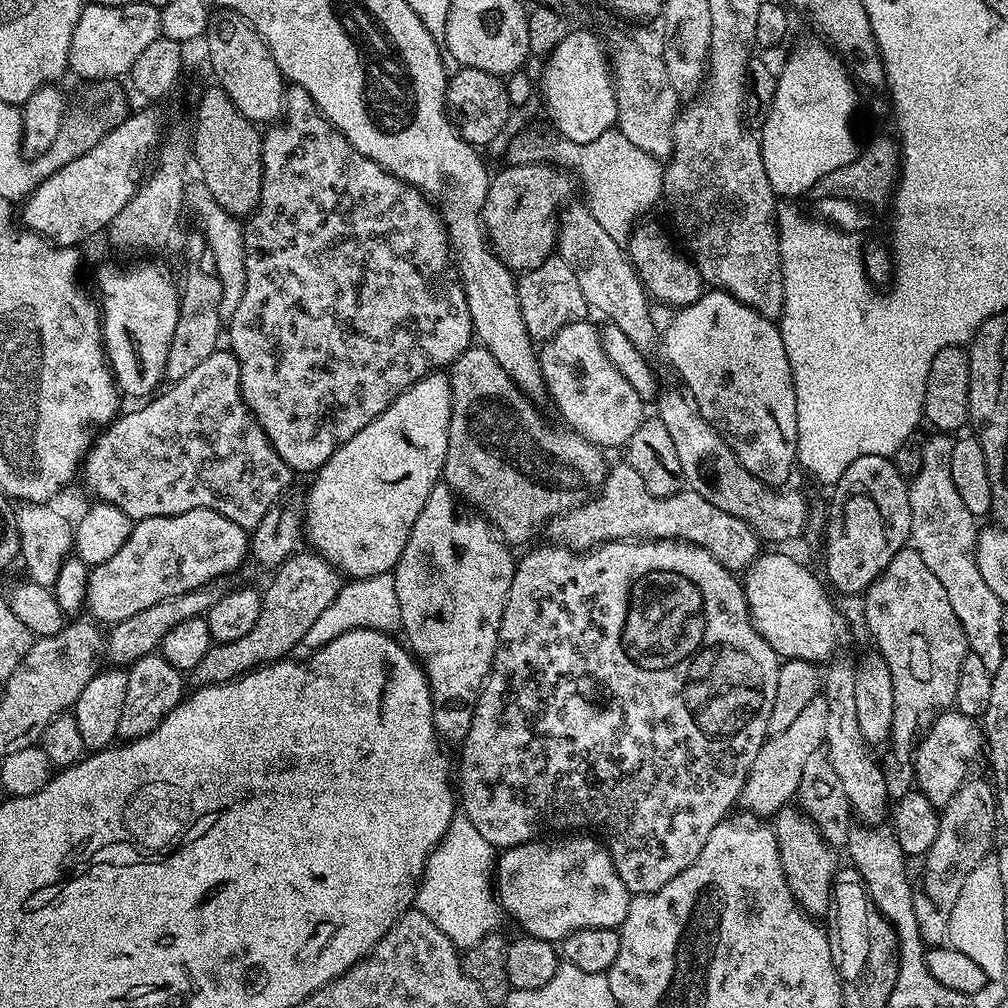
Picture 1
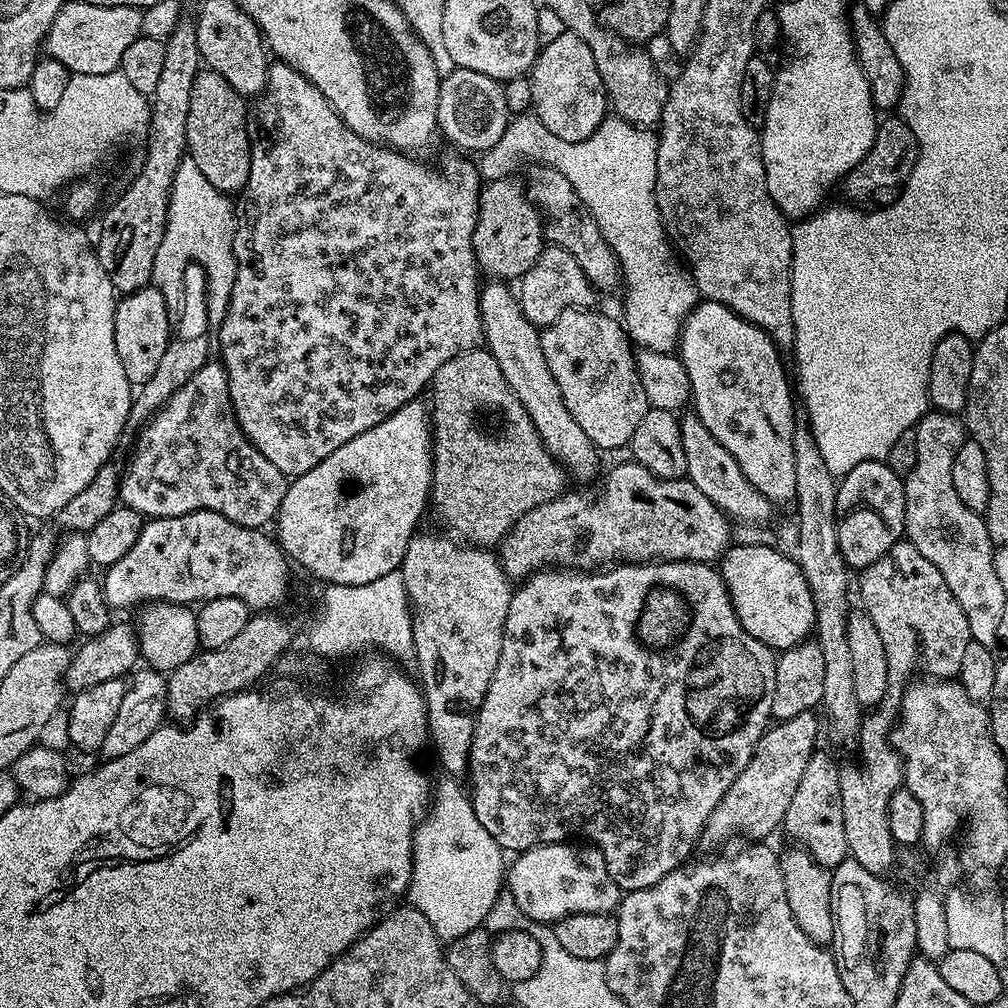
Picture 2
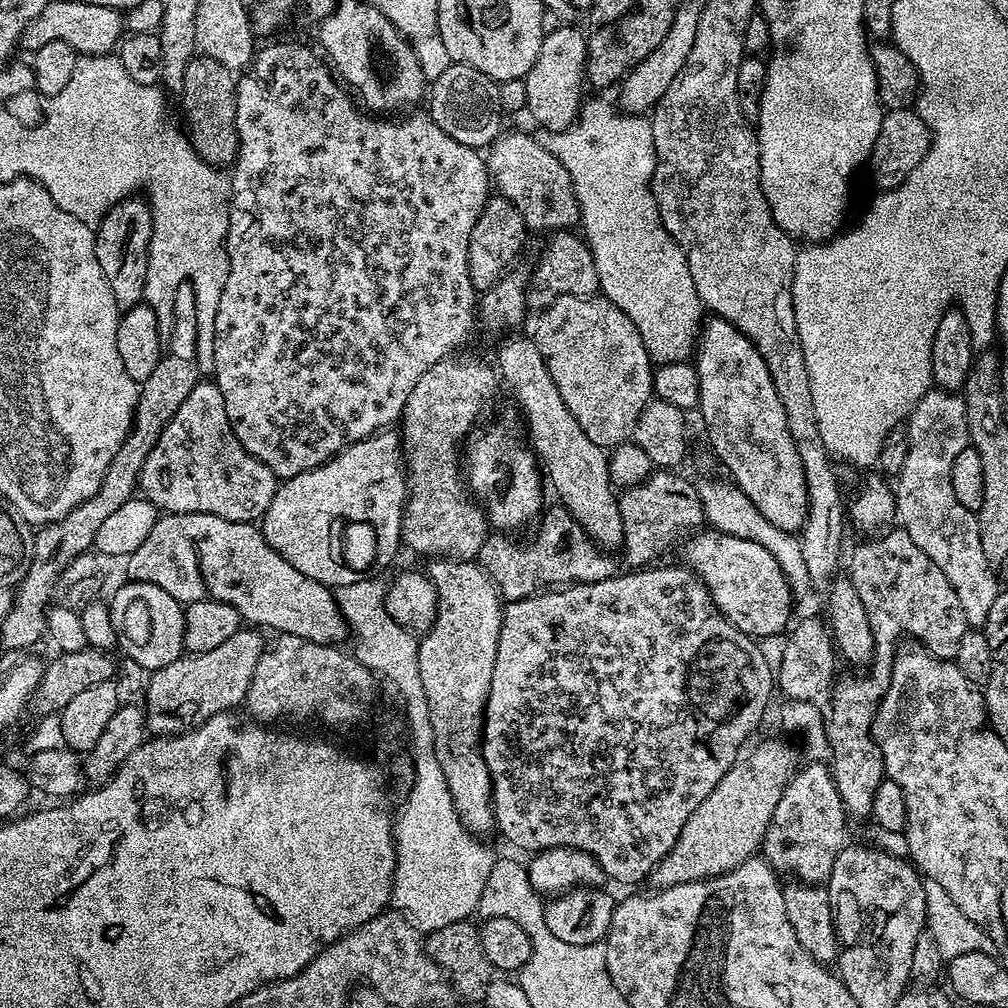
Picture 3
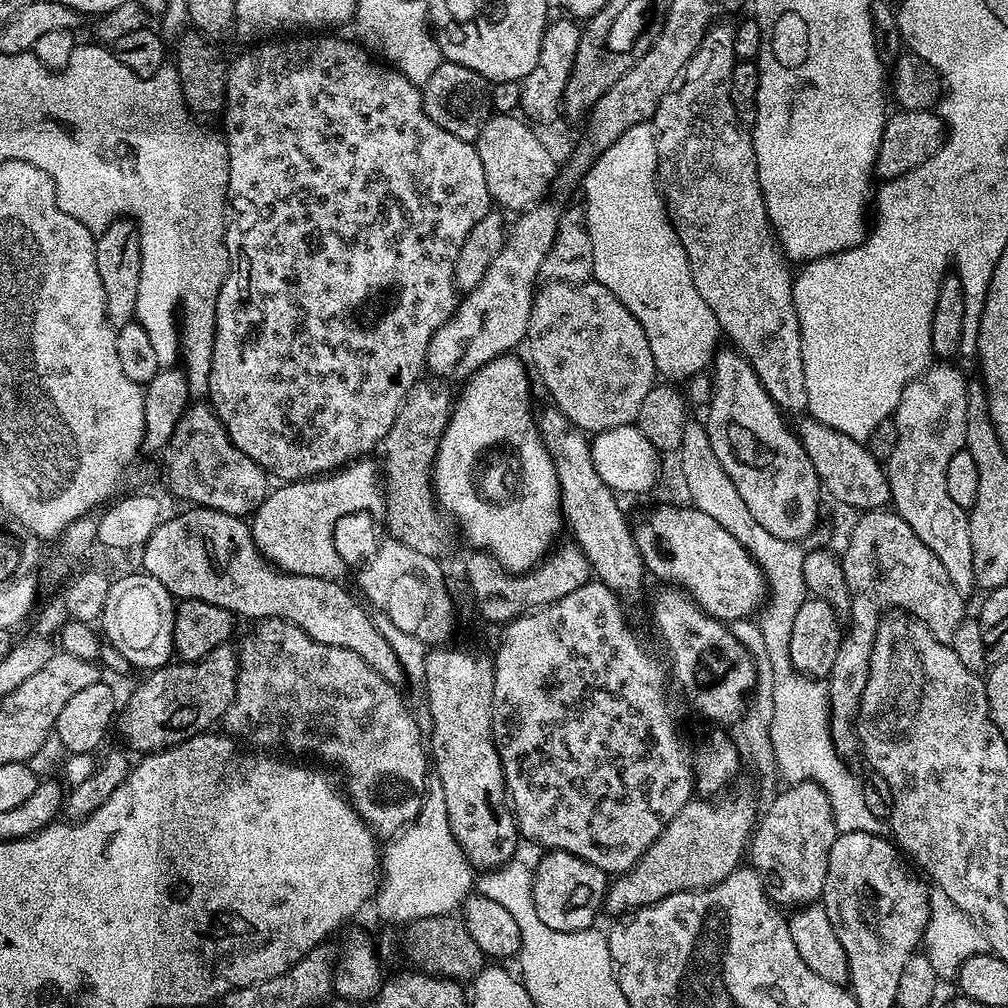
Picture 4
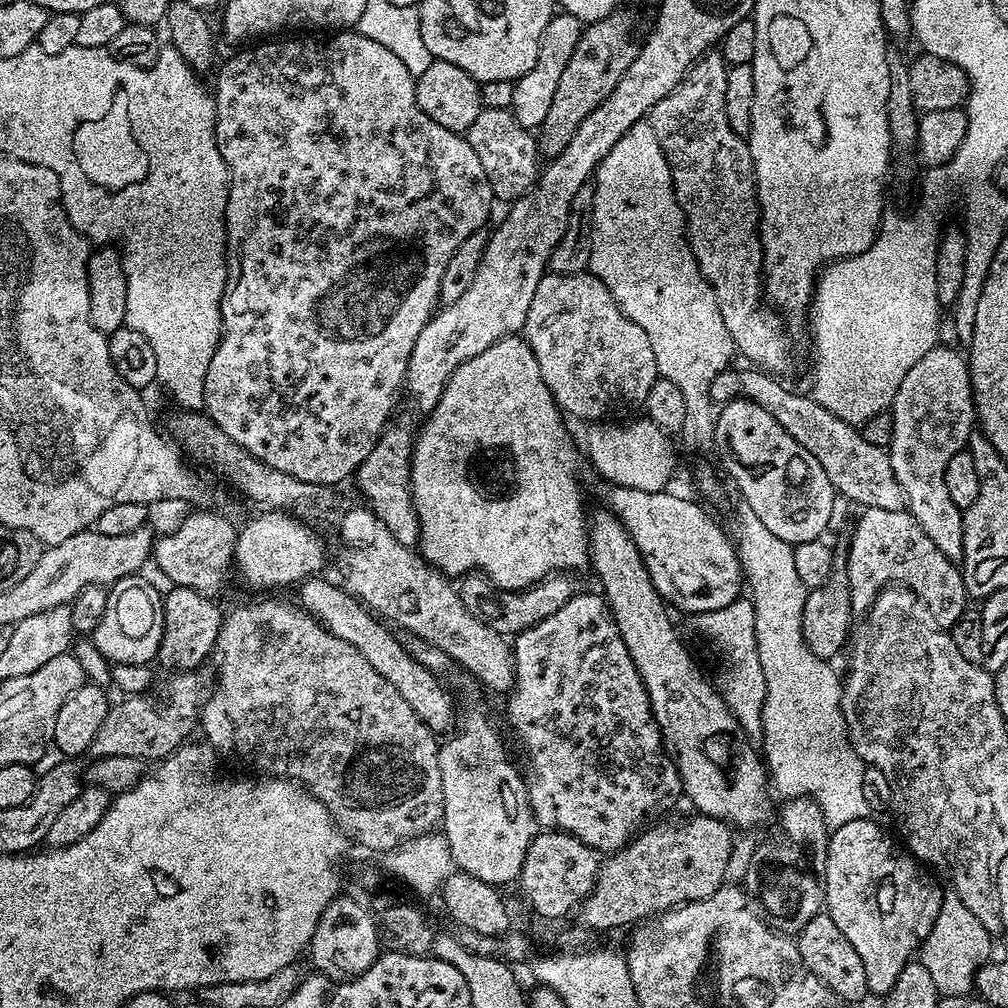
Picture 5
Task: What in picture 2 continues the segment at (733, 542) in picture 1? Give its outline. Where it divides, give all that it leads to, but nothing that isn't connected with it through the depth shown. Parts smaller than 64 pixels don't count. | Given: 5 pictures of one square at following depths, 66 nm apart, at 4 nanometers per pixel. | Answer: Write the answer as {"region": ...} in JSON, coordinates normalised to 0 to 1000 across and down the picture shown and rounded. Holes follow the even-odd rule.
{"region":[[[622,458],[623,460],[615,460],[612,464],[607,464],[603,468],[603,477],[599,480],[599,485],[595,488],[595,493],[591,497],[587,497],[583,492],[563,492],[564,490],[557,490],[551,492],[548,496],[535,500],[518,513],[513,520],[508,523],[501,532],[496,535],[494,541],[494,555],[498,565],[509,576],[516,577],[528,570],[530,567],[537,565],[595,565],[600,562],[610,561],[612,558],[622,558],[624,560],[642,560],[644,558],[658,558],[661,556],[689,556],[691,558],[710,558],[721,549],[724,543],[726,528],[722,525],[724,521],[723,513],[715,508],[712,502],[708,502],[708,498],[704,498],[704,494],[700,494],[700,490],[696,490],[696,486],[692,486],[692,482],[688,482],[688,478],[685,478],[681,474],[673,476],[655,476],[649,470],[645,470],[645,466],[641,466],[637,461],[630,458]]]}

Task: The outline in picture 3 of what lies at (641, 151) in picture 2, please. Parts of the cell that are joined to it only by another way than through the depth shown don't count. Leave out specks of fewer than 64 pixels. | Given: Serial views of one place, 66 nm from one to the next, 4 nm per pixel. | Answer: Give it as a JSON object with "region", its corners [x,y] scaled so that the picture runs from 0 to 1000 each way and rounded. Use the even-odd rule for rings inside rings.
{"region":[[[585,99],[578,104],[566,127],[561,131],[537,130],[534,138],[565,173],[575,201],[575,217],[579,226],[577,234],[592,266],[594,289],[602,298],[609,300],[609,304],[613,304],[613,308],[617,308],[629,323],[633,323],[633,331],[637,331],[637,339],[652,362],[677,360],[692,344],[700,310],[692,296],[692,288],[688,288],[688,276],[685,276],[681,252],[661,228],[647,191],[651,146],[646,118],[635,113],[616,114],[610,106],[607,108],[595,99]]]}

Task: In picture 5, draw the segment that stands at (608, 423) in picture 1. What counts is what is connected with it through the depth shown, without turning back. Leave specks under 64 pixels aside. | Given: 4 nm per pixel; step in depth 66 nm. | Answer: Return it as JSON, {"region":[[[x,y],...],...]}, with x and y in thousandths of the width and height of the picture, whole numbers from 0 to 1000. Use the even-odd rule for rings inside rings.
{"region":[[[583,268],[541,272],[530,288],[526,308],[522,308],[518,333],[534,355],[538,379],[542,379],[553,405],[564,414],[598,418],[610,401],[638,399],[653,376],[641,327],[617,312],[605,288]]]}

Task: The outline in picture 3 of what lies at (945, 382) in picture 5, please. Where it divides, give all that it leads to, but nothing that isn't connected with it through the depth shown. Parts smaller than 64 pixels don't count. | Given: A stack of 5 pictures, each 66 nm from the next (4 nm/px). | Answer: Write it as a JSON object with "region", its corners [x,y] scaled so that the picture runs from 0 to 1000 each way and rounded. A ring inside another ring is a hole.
{"region":[[[926,384],[906,403],[899,428],[902,445],[887,480],[889,516],[892,523],[907,534],[911,546],[938,569],[938,577],[946,581],[946,589],[950,589],[950,597],[954,597],[961,624],[975,624],[982,601],[986,601],[986,593],[994,583],[988,580],[985,561],[974,546],[969,509],[958,506],[958,502],[950,498],[946,481],[942,479],[946,454],[962,443],[955,392]]]}

